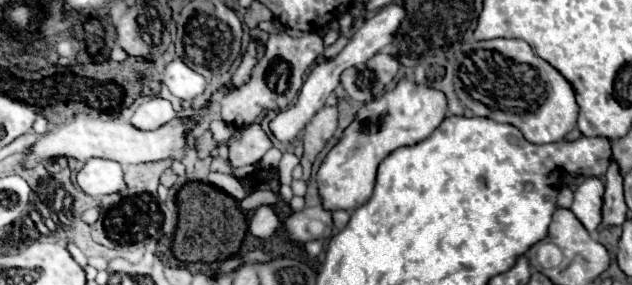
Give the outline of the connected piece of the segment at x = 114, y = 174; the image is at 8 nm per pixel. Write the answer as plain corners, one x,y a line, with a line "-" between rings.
104,158
86,160
86,166
78,172
78,184
90,196
120,194
126,190
122,166

